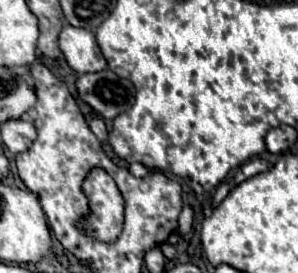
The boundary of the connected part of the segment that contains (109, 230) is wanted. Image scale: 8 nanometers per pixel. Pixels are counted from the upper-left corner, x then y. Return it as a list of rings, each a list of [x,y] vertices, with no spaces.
[[[92,168],[82,182],[82,192],[88,198],[90,214],[76,222],[76,228],[100,242],[114,242],[124,224],[124,198],[116,182],[102,168]]]

